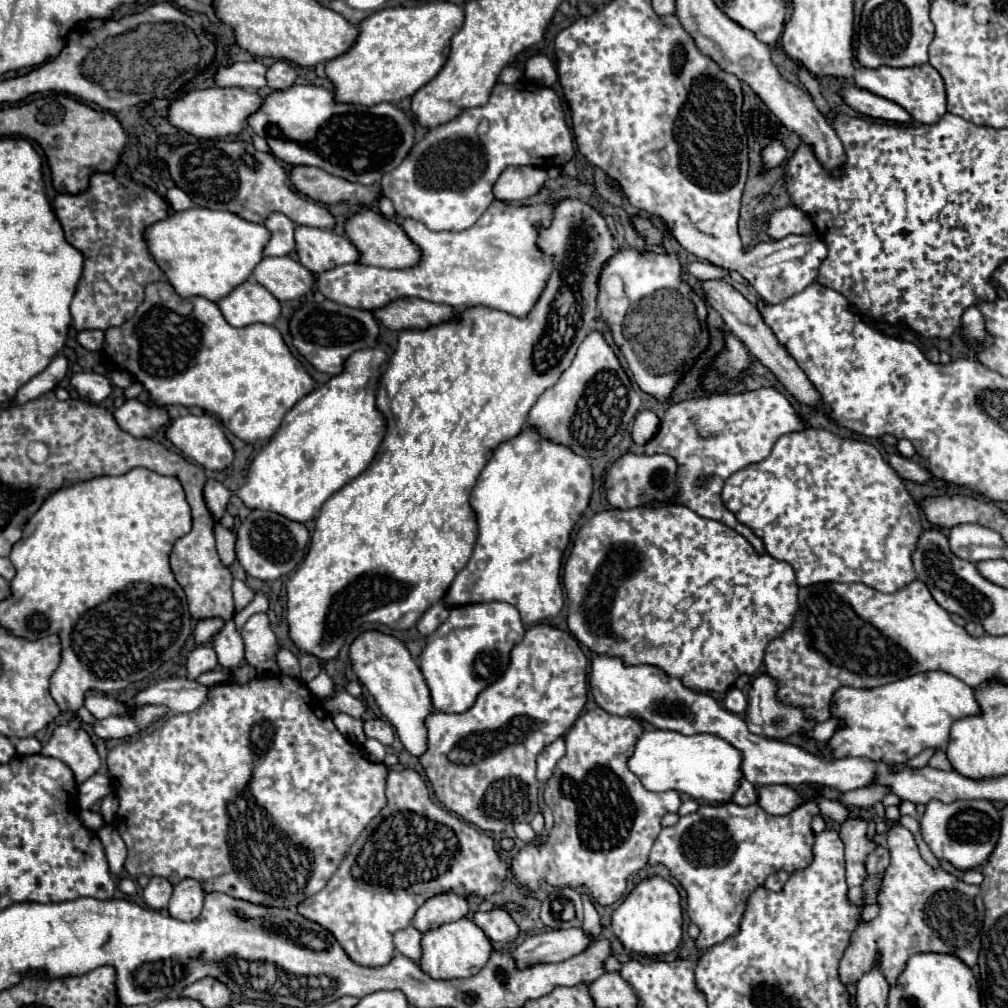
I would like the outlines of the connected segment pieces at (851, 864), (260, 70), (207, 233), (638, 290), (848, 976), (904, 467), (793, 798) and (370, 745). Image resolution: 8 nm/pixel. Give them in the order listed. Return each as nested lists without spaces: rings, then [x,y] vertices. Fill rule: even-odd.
[[[848,818],[840,826],[840,838],[846,846],[846,882],[850,902],[862,902],[862,870],[866,856],[876,842],[866,836],[866,818]]]
[[[262,60],[250,62],[234,62],[230,66],[222,66],[214,74],[214,82],[218,86],[238,86],[246,90],[258,90],[266,86],[266,66]]]
[[[196,206],[182,212],[172,212],[162,222],[148,226],[144,238],[150,256],[158,262],[168,282],[182,298],[204,296],[218,302],[234,286],[250,278],[254,266],[262,260],[262,248],[266,246],[270,232],[262,224],[246,222],[236,214]]]
[[[638,250],[618,252],[614,258],[610,258],[610,262],[604,266],[600,274],[600,294],[598,294],[600,320],[610,324],[614,342],[620,346],[638,386],[658,400],[666,400],[670,396],[674,382],[666,382],[666,374],[650,374],[650,370],[646,370],[646,366],[638,362],[638,354],[634,354],[634,342],[626,338],[626,314],[630,314],[630,306],[634,306],[634,302],[642,302],[642,298],[650,298],[650,294],[658,294],[658,290],[674,290],[674,294],[678,294],[678,298],[682,298],[682,302],[686,302],[686,306],[690,306],[694,314],[706,314],[704,300],[698,294],[694,294],[688,284],[682,282],[680,274],[682,266],[676,256],[638,252]]]
[[[900,824],[888,830],[888,848],[892,864],[878,894],[880,914],[868,924],[858,924],[854,930],[850,946],[840,960],[840,982],[844,986],[856,984],[858,978],[880,966],[892,986],[906,968],[908,958],[920,952],[954,954],[972,968],[980,952],[980,922],[984,918],[980,888],[966,884],[950,872],[932,868],[920,856],[910,830]]]
[[[900,454],[890,456],[890,466],[892,466],[904,480],[912,480],[912,482],[922,484],[922,482],[926,482],[926,480],[930,478],[930,472],[928,472],[928,468],[926,468],[924,464],[914,462],[914,460],[910,460],[910,458],[904,458],[904,456],[900,456]]]
[[[782,784],[755,785],[755,788],[758,794],[758,806],[762,806],[762,810],[766,810],[768,814],[776,814],[776,816],[792,812],[802,800],[808,798],[792,790],[790,786]]]
[[[368,738],[368,740],[364,742],[364,752],[368,754],[368,758],[370,758],[372,762],[382,762],[382,760],[384,760],[384,754],[386,754],[386,748],[384,748],[384,744],[380,744],[378,740]]]

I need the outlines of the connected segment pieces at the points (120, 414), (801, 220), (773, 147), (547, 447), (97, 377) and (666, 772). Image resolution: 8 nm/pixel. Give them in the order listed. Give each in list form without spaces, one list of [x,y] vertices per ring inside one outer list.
[[[126,400],[120,408],[116,408],[114,420],[122,430],[136,438],[148,438],[170,422],[164,408],[148,408],[138,400]]]
[[[786,206],[782,210],[776,210],[770,216],[768,234],[774,240],[784,238],[788,234],[812,234],[812,232],[814,232],[812,220],[808,218],[808,214],[804,214],[796,206]]]
[[[772,140],[764,150],[762,150],[762,172],[768,172],[772,168],[778,168],[786,162],[788,150],[782,140]]]
[[[524,426],[518,436],[502,442],[484,466],[472,490],[470,504],[478,518],[478,538],[472,558],[458,572],[446,592],[448,604],[460,606],[494,600],[506,602],[520,612],[520,618],[526,622],[526,626],[532,626],[534,622],[540,622],[548,616],[556,616],[564,606],[564,594],[558,576],[562,556],[570,545],[572,528],[588,508],[592,486],[594,478],[588,458],[566,450],[566,446],[538,438],[538,430],[530,430],[530,426]]]
[[[94,372],[72,374],[70,386],[80,394],[80,398],[90,400],[90,402],[102,402],[112,392],[110,380],[102,374],[94,374]]]
[[[650,730],[638,738],[634,754],[628,758],[628,768],[638,776],[646,790],[676,790],[696,800],[728,802],[742,778],[740,760],[742,754],[714,734],[684,736],[670,730]]]

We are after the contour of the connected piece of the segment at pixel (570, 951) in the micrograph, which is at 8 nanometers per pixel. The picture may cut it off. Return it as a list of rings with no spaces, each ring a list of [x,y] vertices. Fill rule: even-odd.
[[[584,928],[552,930],[538,936],[528,936],[520,946],[512,950],[518,966],[530,966],[538,962],[562,962],[584,952],[592,942],[592,936]]]

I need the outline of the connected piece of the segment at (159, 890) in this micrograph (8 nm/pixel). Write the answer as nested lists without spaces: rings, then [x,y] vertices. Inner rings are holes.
[[[150,878],[144,888],[144,902],[154,910],[166,910],[172,896],[172,884],[166,878]]]

